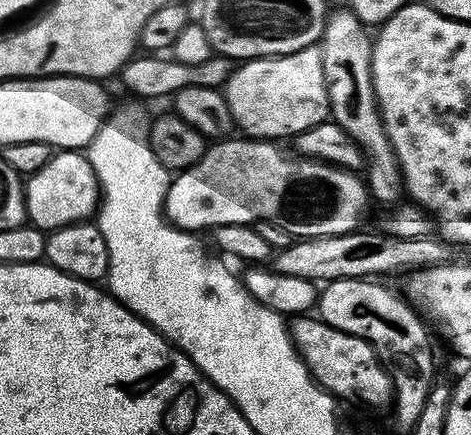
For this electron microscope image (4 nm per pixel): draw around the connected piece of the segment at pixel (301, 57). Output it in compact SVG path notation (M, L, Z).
M318 44L283 57L244 60L227 80L225 96L232 122L238 128L240 125L248 138L279 139L275 137L306 134L314 125L323 123L329 113Z

